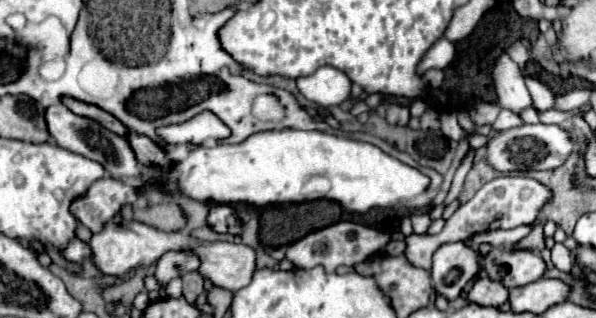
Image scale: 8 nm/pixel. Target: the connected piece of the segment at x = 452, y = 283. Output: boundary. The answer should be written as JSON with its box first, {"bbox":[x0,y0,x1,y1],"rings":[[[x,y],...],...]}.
{"bbox":[432,242,478,302],"rings":[[[464,242],[444,244],[434,252],[432,262],[432,286],[436,296],[444,296],[448,302],[456,300],[468,282],[478,272],[478,252]]]}

